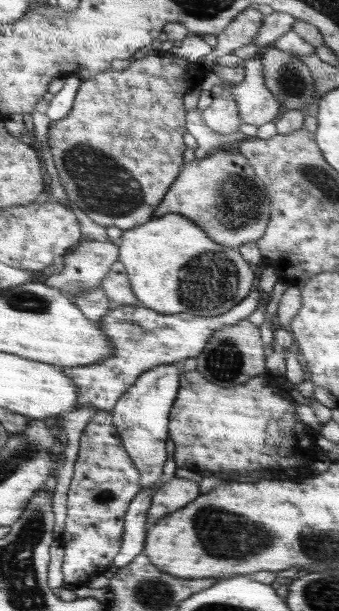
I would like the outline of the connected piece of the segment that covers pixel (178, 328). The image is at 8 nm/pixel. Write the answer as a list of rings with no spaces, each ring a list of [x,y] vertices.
[[[259,286],[253,288],[249,297],[241,300],[235,308],[215,317],[197,317],[190,313],[166,314],[143,305],[114,304],[98,322],[112,343],[114,355],[102,359],[103,362],[91,363],[91,366],[60,367],[79,387],[78,407],[93,406],[98,410],[111,410],[148,369],[197,357],[218,329],[237,325],[256,311],[260,290]]]

